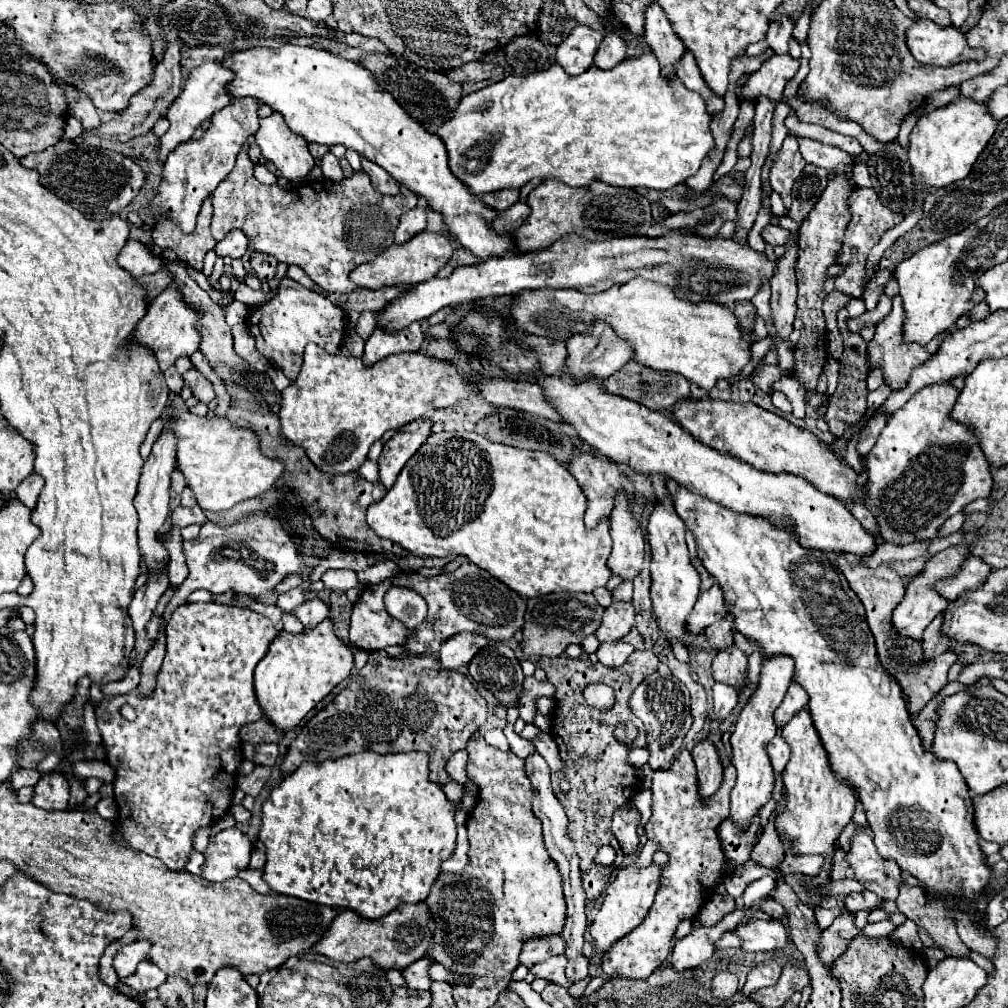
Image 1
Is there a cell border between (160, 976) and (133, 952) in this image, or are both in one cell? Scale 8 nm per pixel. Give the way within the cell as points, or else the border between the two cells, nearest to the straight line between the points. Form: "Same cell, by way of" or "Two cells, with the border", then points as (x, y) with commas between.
Two cells, with the border (119, 978), (129, 977), (130, 975), (132, 975), (132, 973), (136, 972), (138, 963), (147, 960)

